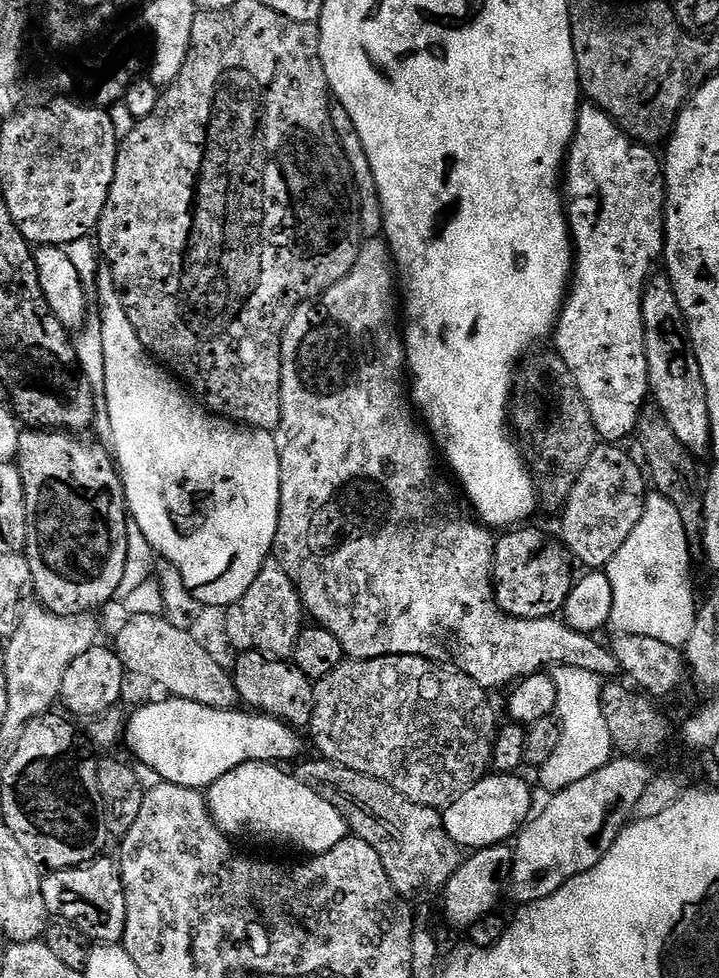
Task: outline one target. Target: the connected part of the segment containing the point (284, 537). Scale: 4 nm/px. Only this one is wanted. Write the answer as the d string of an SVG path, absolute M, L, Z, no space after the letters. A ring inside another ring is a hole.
M368 238L361 243L360 253L350 274L330 286L330 290L323 292L319 300L298 306L298 310L294 310L290 322L284 327L284 333L280 335L280 425L274 429L280 463L280 513L274 559L292 580L292 585L300 595L303 611L307 615L309 612L319 627L338 638L345 657L373 660L383 656L420 656L424 660L431 660L433 664L451 666L463 676L478 682L478 686L485 690L504 687L507 689L528 676L535 676L554 667L578 667L601 678L615 677L612 675L617 675L620 667L612 656L612 649L605 645L603 648L596 641L595 635L571 623L563 624L560 618L547 616L541 620L518 620L515 616L505 615L497 607L495 595L490 594L490 585L493 583L492 555L496 552L496 540L483 523L464 513L465 505L457 489L452 489L446 481L440 480L433 441L418 423L413 405L406 395L406 357L398 324L396 328L396 316L398 320L398 280L394 275L392 252L383 239Z

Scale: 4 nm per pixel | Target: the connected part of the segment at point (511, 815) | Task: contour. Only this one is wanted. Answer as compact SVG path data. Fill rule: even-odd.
M489 774L456 797L442 812L448 837L464 850L488 848L491 844L511 841L534 812L532 792L527 782L520 778L516 774Z

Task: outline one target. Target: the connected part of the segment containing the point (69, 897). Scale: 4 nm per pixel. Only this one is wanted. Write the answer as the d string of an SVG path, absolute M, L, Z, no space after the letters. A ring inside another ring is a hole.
M104 859L90 860L78 868L49 871L43 877L42 898L46 898L49 917L73 925L80 931L80 935L89 941L120 944L123 941L126 926L124 883L120 880L117 861Z

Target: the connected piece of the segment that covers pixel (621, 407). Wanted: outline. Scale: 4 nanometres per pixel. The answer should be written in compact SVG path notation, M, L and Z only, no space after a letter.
M624 246L624 252L616 252L616 248L612 248L612 260L596 260L597 256L600 256L600 253L590 250L586 254L575 253L574 275L570 280L570 291L567 293L554 327L554 337L556 336L555 351L564 359L570 374L576 379L578 390L592 415L592 425L596 428L597 437L604 442L624 442L620 440L626 439L627 436L631 437L635 433L636 424L640 420L640 413L650 396L648 363L646 362L646 350L644 349L644 323L642 322L641 300L644 297L646 281L653 275L654 269L652 268L654 268L657 261L652 257L652 246L650 246L650 250L648 250L648 246Z

